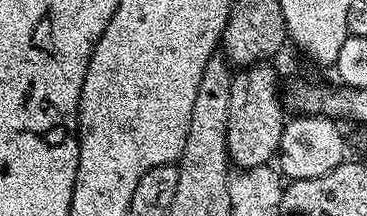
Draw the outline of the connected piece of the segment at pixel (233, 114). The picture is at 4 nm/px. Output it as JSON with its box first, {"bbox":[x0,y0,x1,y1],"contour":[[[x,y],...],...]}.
{"bbox":[226,61,286,168],"contour":[[[264,61],[252,67],[241,67],[232,76],[230,89],[230,117],[226,125],[229,160],[237,168],[267,167],[277,158],[282,129],[286,122],[286,108],[282,102],[282,79]]]}

